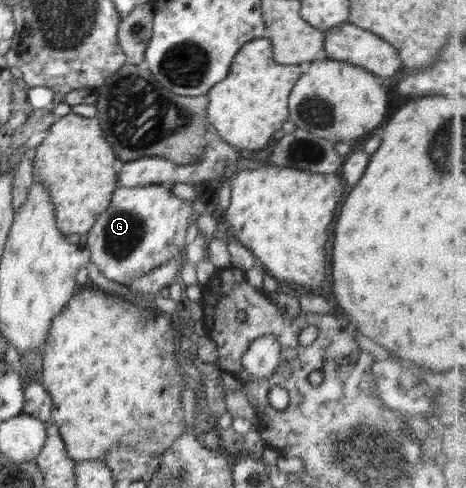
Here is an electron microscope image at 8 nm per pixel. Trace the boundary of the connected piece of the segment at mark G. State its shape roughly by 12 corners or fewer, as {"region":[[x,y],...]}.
{"region":[[121,186],[82,243],[127,285],[185,250],[192,203]]}

